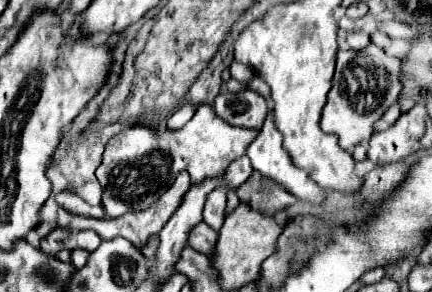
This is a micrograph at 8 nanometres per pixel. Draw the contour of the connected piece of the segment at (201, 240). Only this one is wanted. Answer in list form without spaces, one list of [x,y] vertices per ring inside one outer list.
[[[199,222],[189,232],[189,246],[193,246],[195,250],[199,250],[203,254],[211,254],[215,242],[217,242],[217,232],[211,226],[207,226],[205,222]]]

